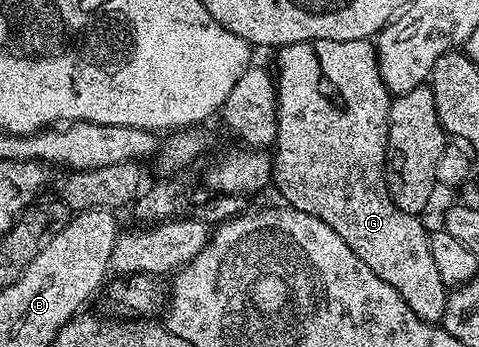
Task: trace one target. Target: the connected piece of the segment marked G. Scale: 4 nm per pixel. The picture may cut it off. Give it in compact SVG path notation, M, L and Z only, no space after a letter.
M315 39L281 47L275 55L276 142L271 152L271 182L280 190L284 198L281 200L302 213L310 213L310 217L318 217L318 221L326 221L326 225L330 225L330 229L334 229L334 233L338 233L338 237L342 237L342 241L346 241L346 245L350 245L350 249L354 249L354 253L358 253L386 285L400 294L417 317L427 323L439 324L450 291L434 265L428 244L429 232L424 231L417 216L402 213L402 209L394 205L384 180L390 92L382 81L375 46L366 39Z

